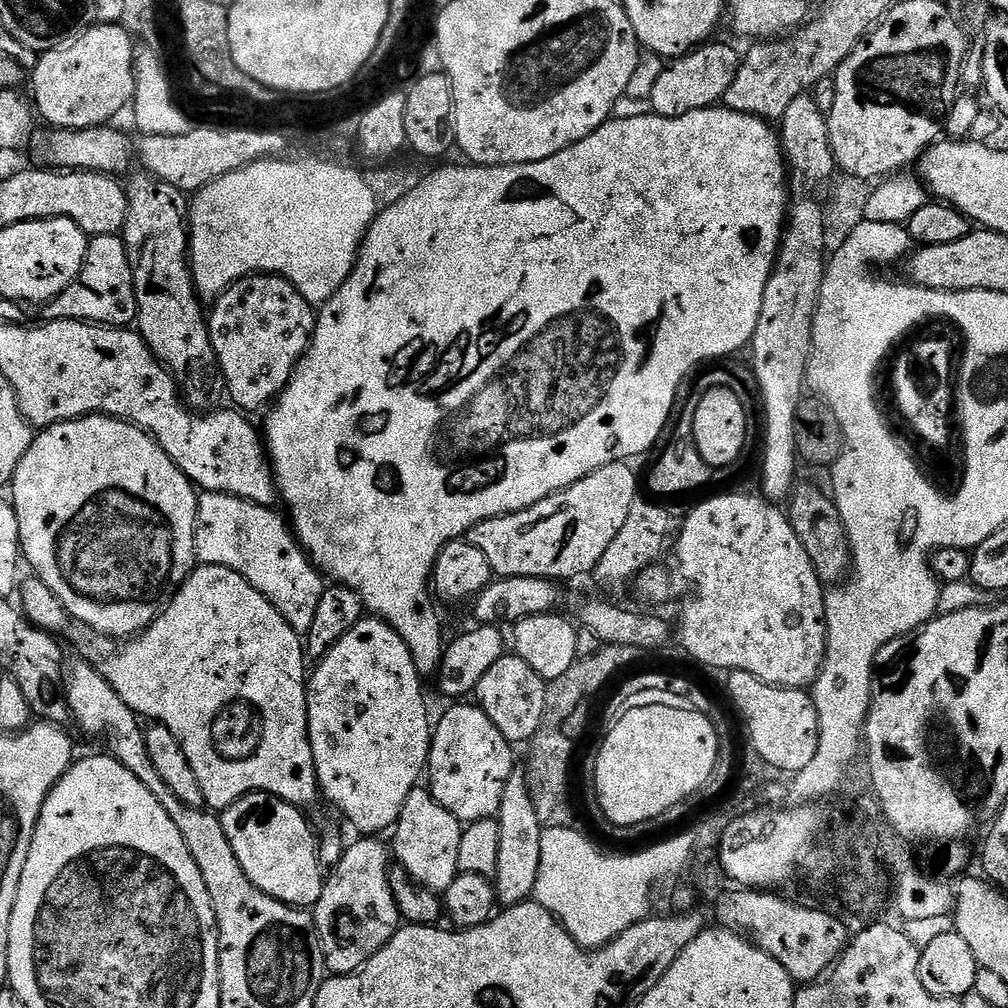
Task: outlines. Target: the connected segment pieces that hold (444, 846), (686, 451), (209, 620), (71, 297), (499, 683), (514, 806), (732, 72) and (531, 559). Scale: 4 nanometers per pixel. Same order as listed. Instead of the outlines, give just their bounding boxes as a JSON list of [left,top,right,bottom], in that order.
[[394,786,464,894],[647,366,736,497],[98,564,318,810],[46,235,136,328],[474,654,548,746],[494,767,544,906],[650,42,742,116],[468,462,638,582]]

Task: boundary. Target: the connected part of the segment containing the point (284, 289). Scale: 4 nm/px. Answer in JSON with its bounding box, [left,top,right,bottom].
[207,274,317,413]

